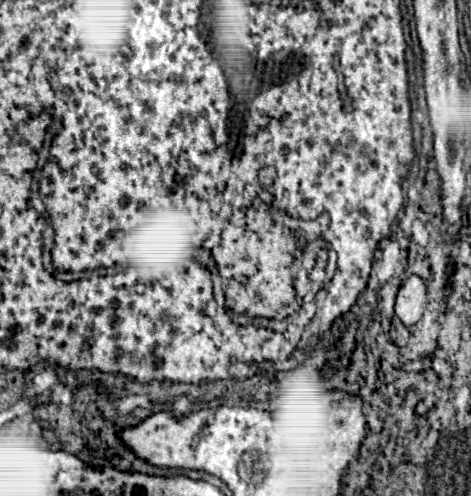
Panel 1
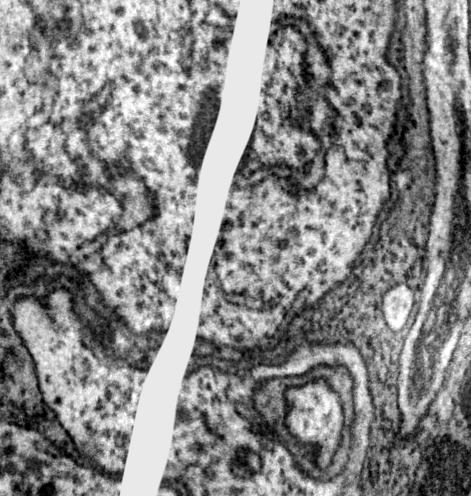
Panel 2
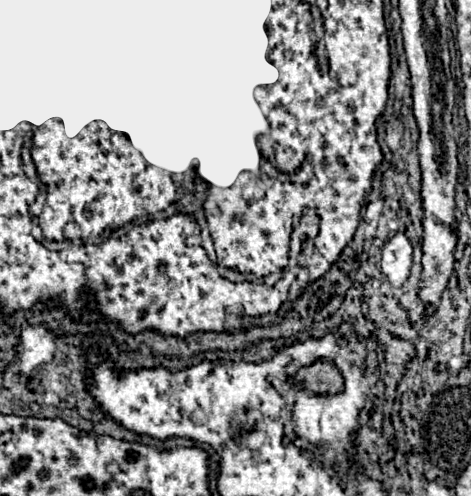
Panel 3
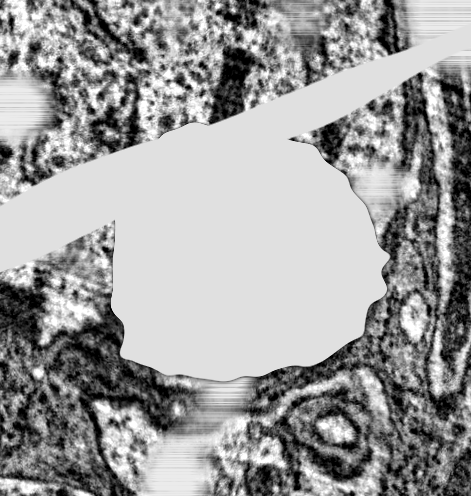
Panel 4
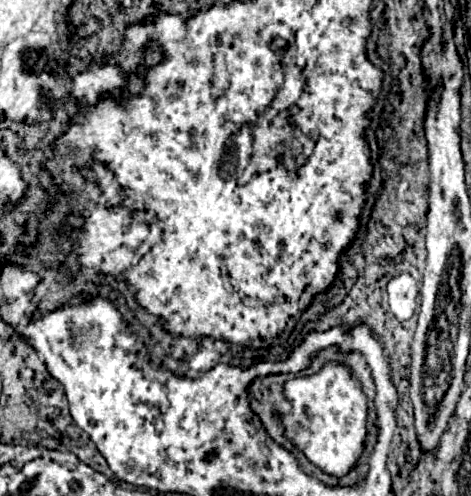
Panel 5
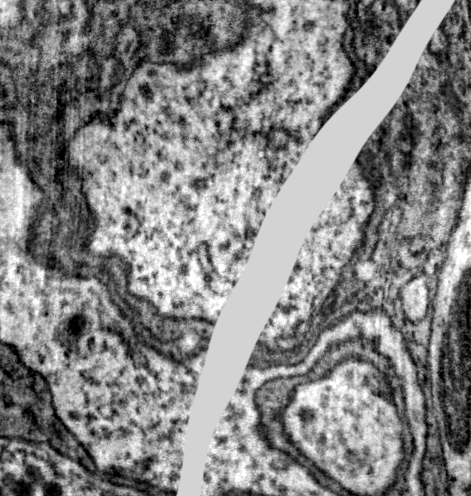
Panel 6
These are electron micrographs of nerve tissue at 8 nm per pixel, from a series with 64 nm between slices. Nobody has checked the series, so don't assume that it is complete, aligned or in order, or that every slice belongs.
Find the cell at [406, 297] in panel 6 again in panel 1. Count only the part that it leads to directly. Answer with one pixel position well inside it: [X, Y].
[411, 300]

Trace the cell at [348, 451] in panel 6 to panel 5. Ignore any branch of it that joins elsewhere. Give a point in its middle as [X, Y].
[328, 422]

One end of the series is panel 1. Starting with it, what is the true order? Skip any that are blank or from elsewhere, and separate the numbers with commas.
1, 3, 4, 2, 5, 6

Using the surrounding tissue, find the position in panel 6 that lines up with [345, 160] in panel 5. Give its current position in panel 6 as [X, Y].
[367, 171]

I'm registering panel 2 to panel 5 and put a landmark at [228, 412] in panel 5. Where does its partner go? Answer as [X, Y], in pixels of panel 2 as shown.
[220, 407]

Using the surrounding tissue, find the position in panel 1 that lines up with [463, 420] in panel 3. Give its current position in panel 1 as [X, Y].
[470, 463]

